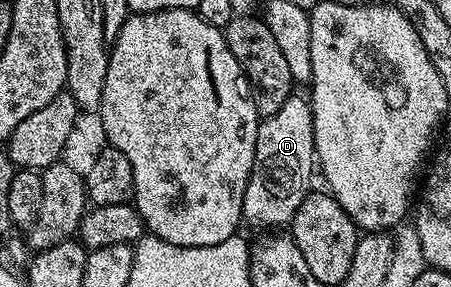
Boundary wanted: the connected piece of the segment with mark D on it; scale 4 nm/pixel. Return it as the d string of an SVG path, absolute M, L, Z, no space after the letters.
M292 93L285 101L285 105L281 105L281 109L277 109L277 113L266 116L260 122L257 129L257 145L255 146L255 156L253 157L253 169L251 170L251 176L247 182L247 188L243 194L243 217L246 226L251 227L263 227L259 229L283 229L290 224L291 218L297 213L297 209L301 205L301 201L305 201L305 197L312 190L313 184L311 184L311 167L313 171L313 164L316 162L315 157L315 138L313 137L313 113L311 112L310 102L306 98L303 99L299 96L299 93Z

